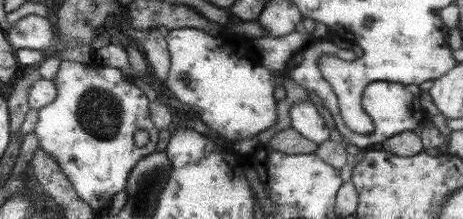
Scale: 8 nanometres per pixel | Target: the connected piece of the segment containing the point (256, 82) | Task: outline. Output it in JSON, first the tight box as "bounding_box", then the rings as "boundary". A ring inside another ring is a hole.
{"bounding_box":[166,28,284,143],"boundary":[[[193,28],[170,29],[166,39],[171,57],[166,87],[180,102],[196,110],[210,130],[235,143],[277,123],[277,101],[273,95],[277,86],[284,86],[284,74],[273,75],[262,66],[251,40],[228,32],[214,36]],[[180,75],[186,75],[186,84]]]}

